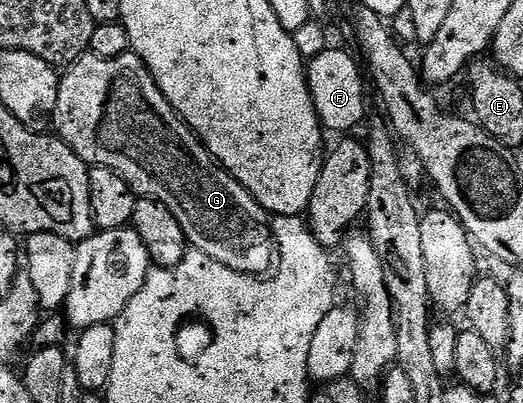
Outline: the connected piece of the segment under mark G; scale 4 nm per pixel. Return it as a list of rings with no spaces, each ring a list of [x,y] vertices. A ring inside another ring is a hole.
[[[90,54],[80,56],[74,64],[70,65],[62,73],[59,81],[59,93],[57,94],[57,106],[55,107],[53,124],[54,127],[59,127],[57,129],[59,139],[65,141],[88,166],[112,168],[114,172],[121,174],[121,178],[125,178],[125,182],[129,182],[129,186],[134,190],[136,197],[160,200],[171,211],[173,218],[177,218],[188,245],[194,251],[201,254],[209,254],[209,258],[221,262],[221,266],[229,266],[233,270],[244,272],[250,276],[263,276],[272,271],[273,265],[277,260],[277,253],[275,251],[275,233],[268,212],[260,206],[257,198],[253,198],[253,194],[249,194],[249,190],[245,190],[245,186],[241,186],[241,182],[237,182],[237,178],[233,178],[227,173],[227,169],[200,142],[198,136],[195,135],[195,131],[175,113],[173,106],[165,98],[165,94],[161,94],[157,82],[151,77],[151,72],[143,65],[143,59],[139,56],[134,54],[118,56],[117,58],[101,58],[100,56]]]

